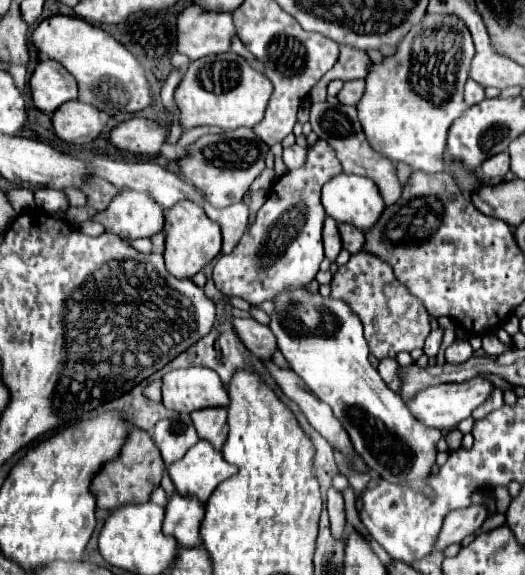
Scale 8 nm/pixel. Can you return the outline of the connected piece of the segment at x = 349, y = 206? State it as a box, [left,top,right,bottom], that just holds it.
[322,174,386,232]

